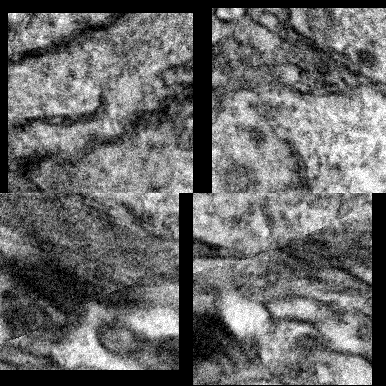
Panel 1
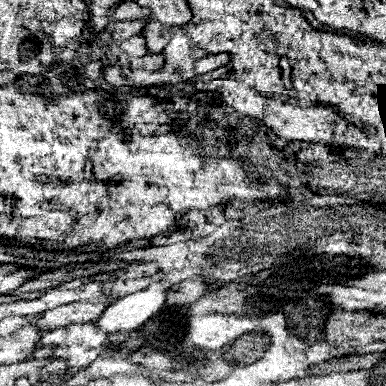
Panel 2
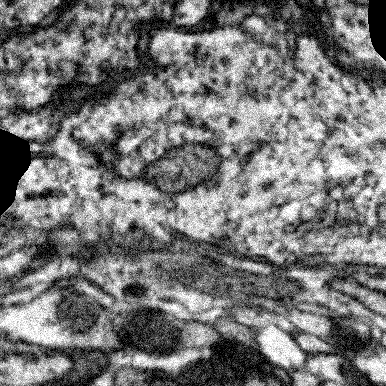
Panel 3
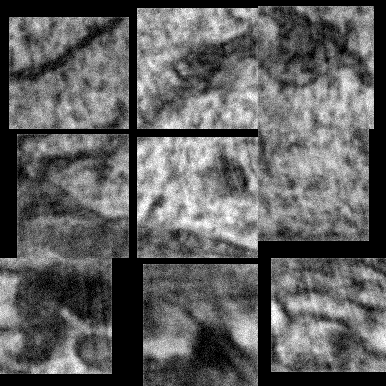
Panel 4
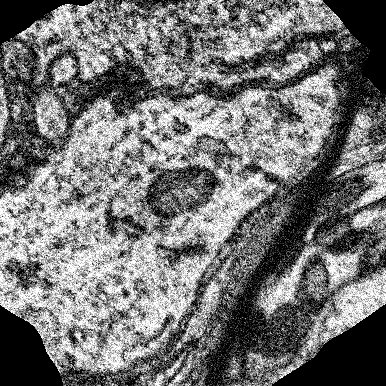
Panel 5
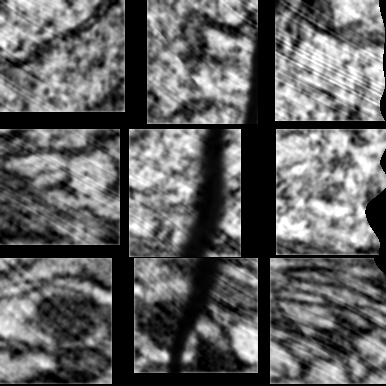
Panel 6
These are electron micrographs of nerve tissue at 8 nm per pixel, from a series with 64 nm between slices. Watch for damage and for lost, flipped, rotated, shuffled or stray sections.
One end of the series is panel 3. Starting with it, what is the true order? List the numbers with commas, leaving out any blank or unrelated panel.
3, 6, 5, 4, 1, 2

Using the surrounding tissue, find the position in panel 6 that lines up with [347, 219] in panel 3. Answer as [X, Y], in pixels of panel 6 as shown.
[335, 204]

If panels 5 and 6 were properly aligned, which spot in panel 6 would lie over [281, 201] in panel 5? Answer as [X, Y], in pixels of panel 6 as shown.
[165, 248]

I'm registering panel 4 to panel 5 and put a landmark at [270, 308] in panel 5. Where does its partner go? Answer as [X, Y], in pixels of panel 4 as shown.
[187, 353]

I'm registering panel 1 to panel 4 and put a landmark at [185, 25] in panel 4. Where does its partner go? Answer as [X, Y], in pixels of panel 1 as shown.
[175, 34]

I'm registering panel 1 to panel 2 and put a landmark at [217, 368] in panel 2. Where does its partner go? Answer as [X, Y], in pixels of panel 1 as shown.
[146, 355]

